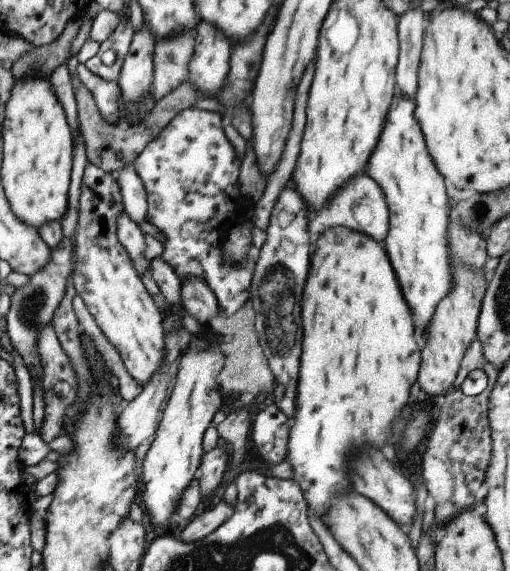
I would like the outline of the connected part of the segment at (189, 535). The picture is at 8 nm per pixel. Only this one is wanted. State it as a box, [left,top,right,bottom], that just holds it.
[176,500,235,542]

